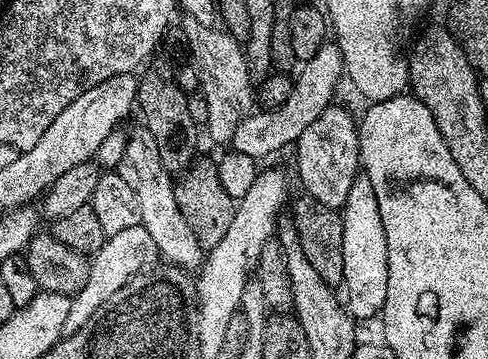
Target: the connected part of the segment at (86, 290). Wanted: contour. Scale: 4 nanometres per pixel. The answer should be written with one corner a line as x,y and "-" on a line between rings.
142,225
126,228
125,231
109,235
99,252
91,257
89,263
91,270
86,284
71,297
72,302
69,315
66,316
63,324
62,336
68,337
74,332
78,332
102,304
110,300
110,297
120,291
130,279
151,269
159,261
159,258
160,253
154,238

